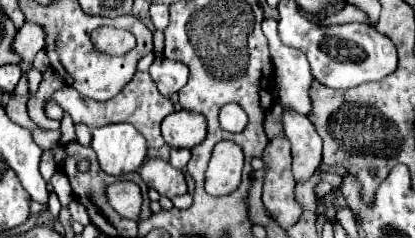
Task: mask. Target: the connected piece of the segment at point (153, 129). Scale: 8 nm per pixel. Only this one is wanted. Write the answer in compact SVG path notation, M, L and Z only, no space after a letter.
M137 71L133 75L133 79L119 91L119 95L115 95L109 101L101 103L101 101L87 99L87 97L79 95L73 87L67 87L67 85L61 87L59 91L55 91L51 101L55 101L65 113L69 113L75 123L83 123L89 129L103 127L103 125L109 125L109 123L131 123L133 127L137 127L139 133L143 133L143 137L147 139L147 145L151 149L159 149L159 147L165 145L165 141L161 137L161 131L159 131L159 125L169 113L175 111L175 107L169 101L169 97L159 93L159 89L155 87L155 83L149 77L149 73L141 73L141 71Z

